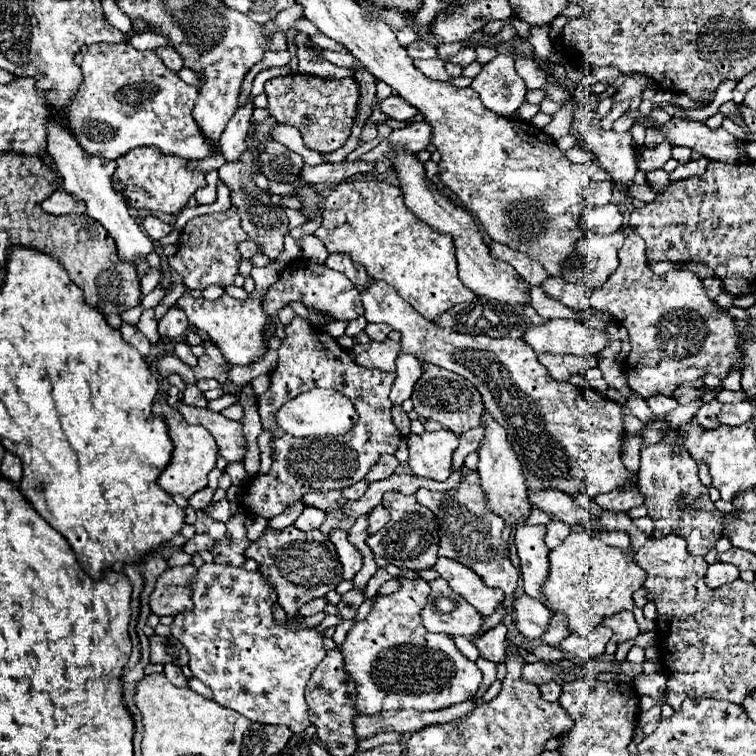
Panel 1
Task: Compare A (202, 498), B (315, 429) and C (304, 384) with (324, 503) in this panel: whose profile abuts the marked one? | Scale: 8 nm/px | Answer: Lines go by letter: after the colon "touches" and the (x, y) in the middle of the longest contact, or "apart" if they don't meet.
A: apart
B: apart
C: touches (320, 490)

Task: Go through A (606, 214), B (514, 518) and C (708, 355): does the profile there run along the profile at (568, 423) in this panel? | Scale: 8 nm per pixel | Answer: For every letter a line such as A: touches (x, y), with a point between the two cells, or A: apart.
A: apart
B: touches (511, 447)
C: apart

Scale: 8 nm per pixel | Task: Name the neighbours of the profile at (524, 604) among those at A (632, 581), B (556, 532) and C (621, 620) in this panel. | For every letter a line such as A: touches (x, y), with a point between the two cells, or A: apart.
A: touches (547, 607)
B: apart
C: apart

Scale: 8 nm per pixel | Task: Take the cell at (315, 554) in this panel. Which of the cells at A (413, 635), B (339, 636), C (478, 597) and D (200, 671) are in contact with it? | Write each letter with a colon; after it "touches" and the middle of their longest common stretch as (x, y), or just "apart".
A: apart
B: apart
C: apart
D: touches (270, 584)

